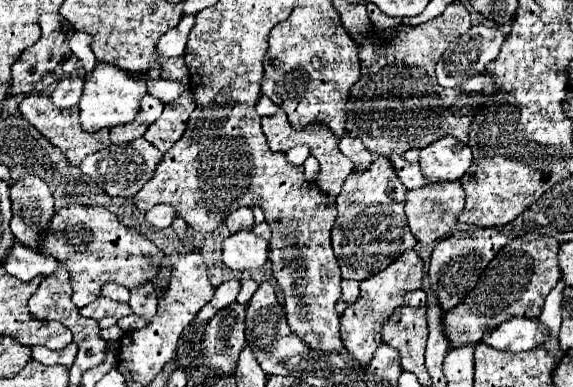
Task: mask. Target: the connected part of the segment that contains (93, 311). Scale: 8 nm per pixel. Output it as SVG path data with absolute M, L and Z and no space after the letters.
M100 296L92 304L80 308L80 314L86 316L86 318L94 318L94 320L102 320L106 316L114 316L118 320L118 318L124 318L124 316L132 314L132 310L130 310L128 304L116 304L114 300L108 300L108 298Z

